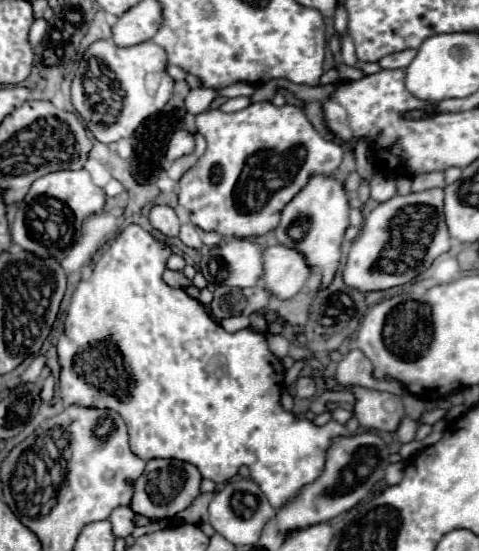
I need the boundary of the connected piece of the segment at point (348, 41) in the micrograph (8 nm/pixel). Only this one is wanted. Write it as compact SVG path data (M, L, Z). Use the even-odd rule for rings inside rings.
M346 35L342 38L341 55L343 63L347 66L354 67L358 59L356 59L355 45L350 36Z

